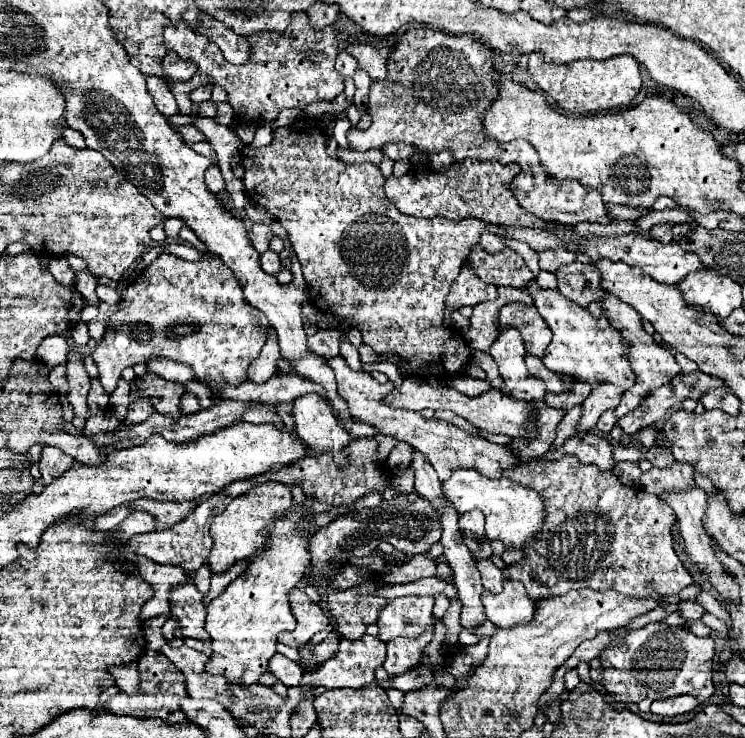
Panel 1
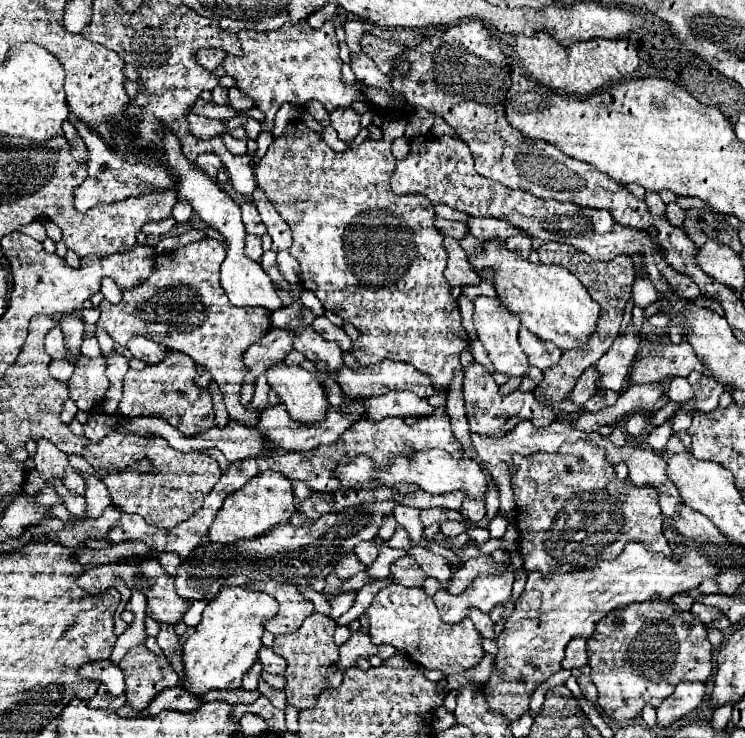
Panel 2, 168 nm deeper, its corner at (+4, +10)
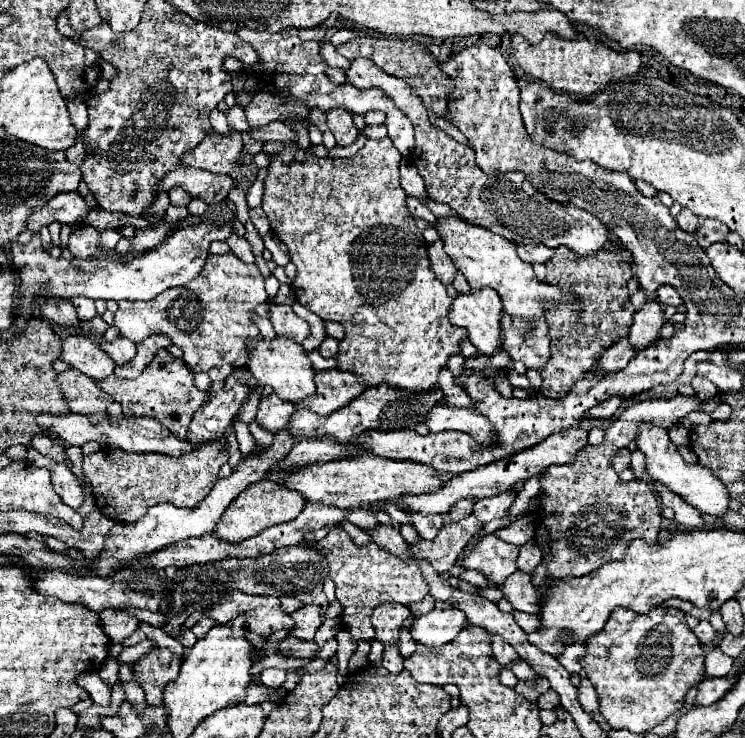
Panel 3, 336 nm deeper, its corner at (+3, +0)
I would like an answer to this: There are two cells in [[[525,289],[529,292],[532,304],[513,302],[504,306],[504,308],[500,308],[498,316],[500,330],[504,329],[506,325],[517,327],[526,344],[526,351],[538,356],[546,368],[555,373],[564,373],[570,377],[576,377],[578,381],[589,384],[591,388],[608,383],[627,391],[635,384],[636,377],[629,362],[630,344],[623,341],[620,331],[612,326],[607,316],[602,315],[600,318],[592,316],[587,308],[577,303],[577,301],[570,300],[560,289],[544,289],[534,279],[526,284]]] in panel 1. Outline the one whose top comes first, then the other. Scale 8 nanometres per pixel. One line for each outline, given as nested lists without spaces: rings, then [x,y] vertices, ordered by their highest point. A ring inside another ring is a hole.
[[[534,279],[526,284],[525,289],[529,292],[538,315],[545,320],[552,333],[547,349],[541,357],[546,368],[555,373],[576,377],[591,388],[608,383],[627,391],[635,384],[636,377],[629,362],[630,344],[623,341],[620,331],[612,326],[607,316],[592,316],[587,308],[570,300],[560,289],[544,289]]]
[[[513,302],[500,308],[498,325],[500,325],[500,330],[506,325],[517,327],[526,344],[526,351],[540,359],[552,337],[545,320],[538,315],[537,308],[529,303]]]

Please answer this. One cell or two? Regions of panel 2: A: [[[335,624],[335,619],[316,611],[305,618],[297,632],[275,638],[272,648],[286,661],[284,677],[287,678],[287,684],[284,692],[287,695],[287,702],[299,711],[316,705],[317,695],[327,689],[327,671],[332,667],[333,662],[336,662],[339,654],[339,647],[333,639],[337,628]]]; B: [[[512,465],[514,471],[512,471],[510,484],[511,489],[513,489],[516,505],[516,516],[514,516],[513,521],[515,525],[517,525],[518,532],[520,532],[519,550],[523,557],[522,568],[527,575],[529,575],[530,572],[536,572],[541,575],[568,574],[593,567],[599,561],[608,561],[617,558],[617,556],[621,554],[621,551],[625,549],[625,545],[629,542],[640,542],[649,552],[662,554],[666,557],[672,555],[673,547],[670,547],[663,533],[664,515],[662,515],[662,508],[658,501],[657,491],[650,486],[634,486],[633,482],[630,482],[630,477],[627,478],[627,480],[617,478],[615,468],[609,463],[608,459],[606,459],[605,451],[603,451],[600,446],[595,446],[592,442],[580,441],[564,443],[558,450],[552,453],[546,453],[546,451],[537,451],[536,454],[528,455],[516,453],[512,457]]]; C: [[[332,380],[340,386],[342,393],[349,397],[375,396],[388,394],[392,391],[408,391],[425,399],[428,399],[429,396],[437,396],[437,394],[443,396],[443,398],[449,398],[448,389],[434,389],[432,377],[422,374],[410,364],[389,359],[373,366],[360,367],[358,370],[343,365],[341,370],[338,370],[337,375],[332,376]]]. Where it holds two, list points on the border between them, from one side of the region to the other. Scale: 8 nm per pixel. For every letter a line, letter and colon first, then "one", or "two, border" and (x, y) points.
A: one
B: one
C: one

